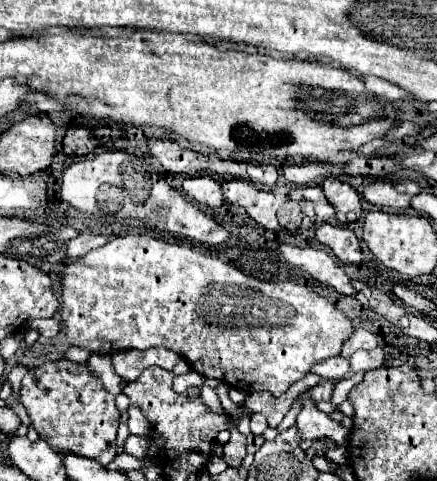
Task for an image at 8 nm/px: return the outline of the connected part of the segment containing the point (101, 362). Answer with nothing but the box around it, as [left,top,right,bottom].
[88,354,126,396]

